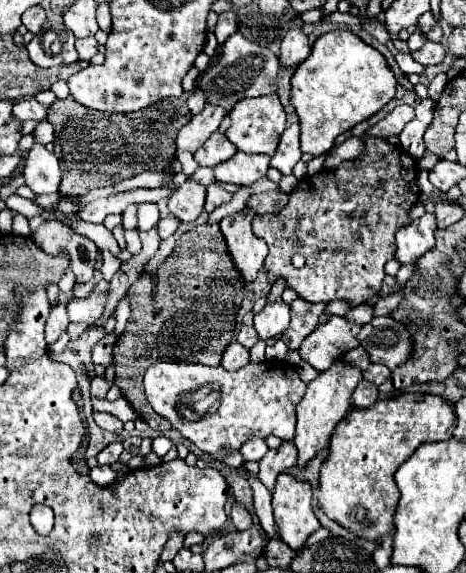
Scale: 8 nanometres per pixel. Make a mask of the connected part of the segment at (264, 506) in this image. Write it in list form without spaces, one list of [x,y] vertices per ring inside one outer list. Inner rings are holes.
[[[247,473],[247,481],[251,485],[253,491],[253,507],[255,507],[255,515],[259,517],[261,527],[265,529],[265,533],[269,533],[271,539],[277,539],[277,527],[273,523],[273,515],[271,515],[271,493],[265,491],[265,487],[261,485],[259,479],[255,479],[251,473]]]

